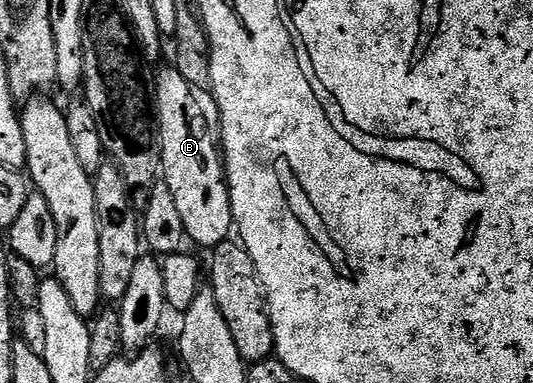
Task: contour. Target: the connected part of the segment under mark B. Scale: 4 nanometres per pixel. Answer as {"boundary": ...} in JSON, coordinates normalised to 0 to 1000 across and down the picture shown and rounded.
{"boundary":[[[300,180],[291,209],[291,269],[306,399],[302,473],[317,480],[317,501],[325,501],[340,585],[347,585],[349,619],[373,642],[407,645],[435,619],[441,567],[426,488],[415,360],[405,339],[411,285],[403,248],[394,235],[355,219],[332,180]]]}

